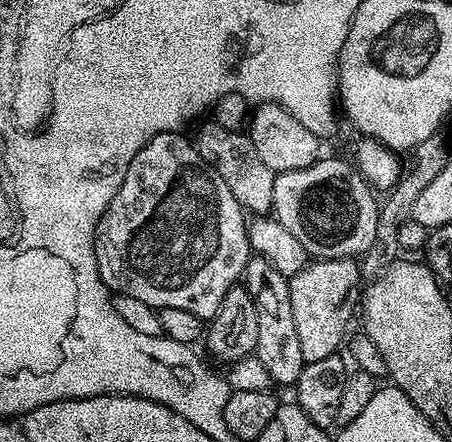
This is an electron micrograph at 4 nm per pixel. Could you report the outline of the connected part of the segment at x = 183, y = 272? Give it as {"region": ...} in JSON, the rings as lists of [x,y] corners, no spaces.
{"region":[[[177,131],[155,135],[133,156],[127,167],[127,175],[123,175],[123,183],[119,187],[115,199],[111,199],[111,203],[105,208],[105,214],[102,215],[97,224],[97,233],[93,237],[95,259],[103,283],[114,294],[131,295],[156,310],[163,307],[180,307],[182,311],[191,311],[191,315],[199,315],[202,319],[212,319],[219,311],[228,289],[242,280],[245,265],[249,262],[251,256],[247,213],[237,202],[235,195],[231,195],[227,183],[223,183],[223,179],[217,174],[216,169],[212,165],[208,165],[197,153],[196,144],[190,138],[188,141],[187,138],[181,136],[185,135]]]}

